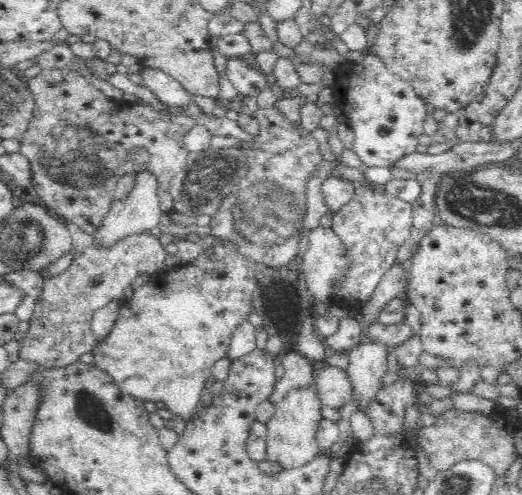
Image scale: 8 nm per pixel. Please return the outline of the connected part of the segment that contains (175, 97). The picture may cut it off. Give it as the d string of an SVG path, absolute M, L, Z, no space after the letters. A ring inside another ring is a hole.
M141 68L143 82L160 101L168 106L190 105L192 96L167 73L156 68Z

